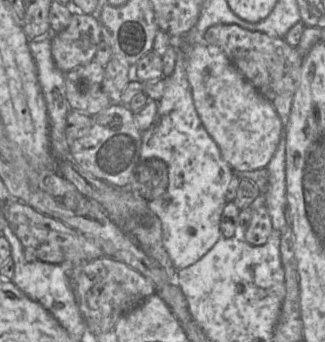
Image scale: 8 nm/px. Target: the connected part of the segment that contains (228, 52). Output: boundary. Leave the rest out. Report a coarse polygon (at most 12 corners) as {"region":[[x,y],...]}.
{"region":[[213,25],[219,47],[273,105],[284,132],[304,56],[285,38]]}

